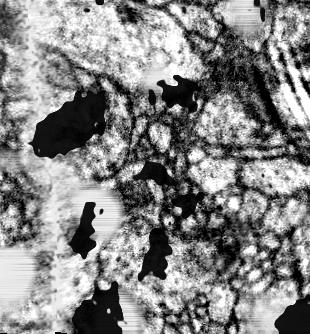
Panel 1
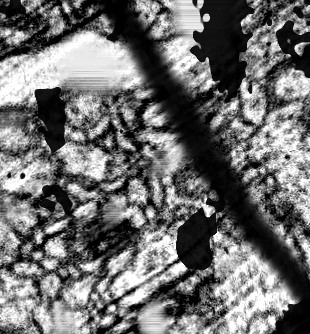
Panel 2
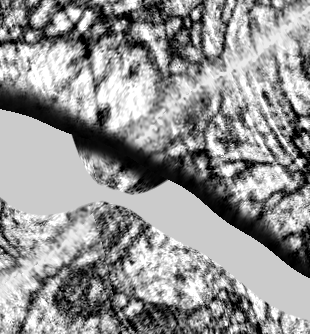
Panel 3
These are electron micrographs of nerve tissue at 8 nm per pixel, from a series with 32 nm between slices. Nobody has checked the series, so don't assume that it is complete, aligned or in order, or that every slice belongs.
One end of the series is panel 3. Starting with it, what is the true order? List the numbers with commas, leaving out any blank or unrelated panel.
3, 1, 2

